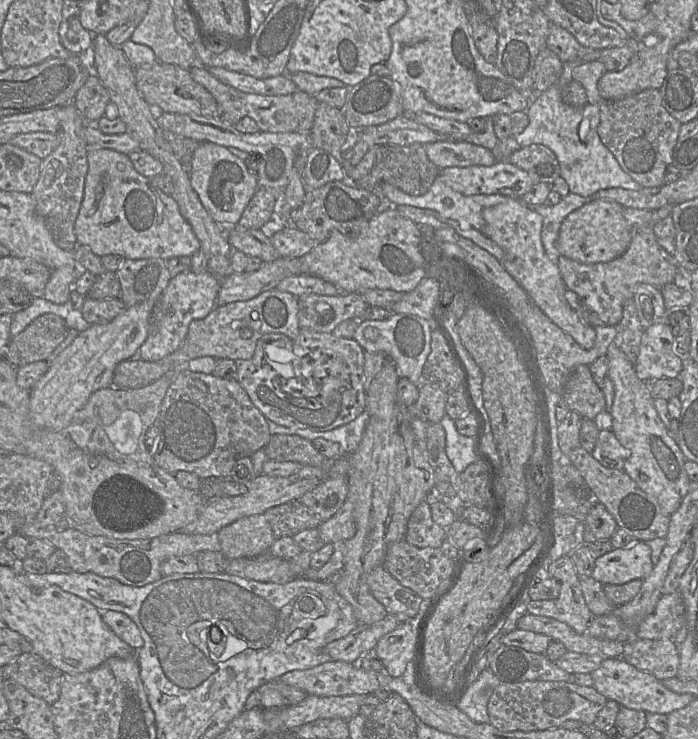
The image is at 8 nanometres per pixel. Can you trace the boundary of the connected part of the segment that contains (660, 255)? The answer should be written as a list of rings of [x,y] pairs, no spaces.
[[[653,231],[637,232],[633,236],[628,249],[621,256],[609,262],[584,264],[561,255],[557,264],[565,285],[579,297],[582,319],[593,327],[616,326],[622,319],[625,301],[634,297],[639,284],[652,284],[660,289],[665,284],[673,283],[678,272],[678,265],[673,256],[659,245]]]

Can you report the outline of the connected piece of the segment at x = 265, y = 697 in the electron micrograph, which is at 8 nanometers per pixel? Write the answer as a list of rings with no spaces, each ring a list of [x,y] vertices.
[[[269,682],[248,697],[245,709],[264,708],[280,709],[293,706],[302,702],[308,694],[298,688],[283,682]]]

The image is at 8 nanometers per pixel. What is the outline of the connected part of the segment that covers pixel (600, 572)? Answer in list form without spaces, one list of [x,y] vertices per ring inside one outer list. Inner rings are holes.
[[[637,540],[624,548],[614,548],[596,558],[591,577],[602,584],[625,584],[634,579],[643,580],[653,569],[651,548]]]

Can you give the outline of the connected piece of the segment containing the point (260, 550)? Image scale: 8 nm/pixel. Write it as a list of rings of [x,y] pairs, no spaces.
[[[265,514],[236,520],[218,532],[221,552],[229,559],[250,558],[269,553],[275,537]]]

